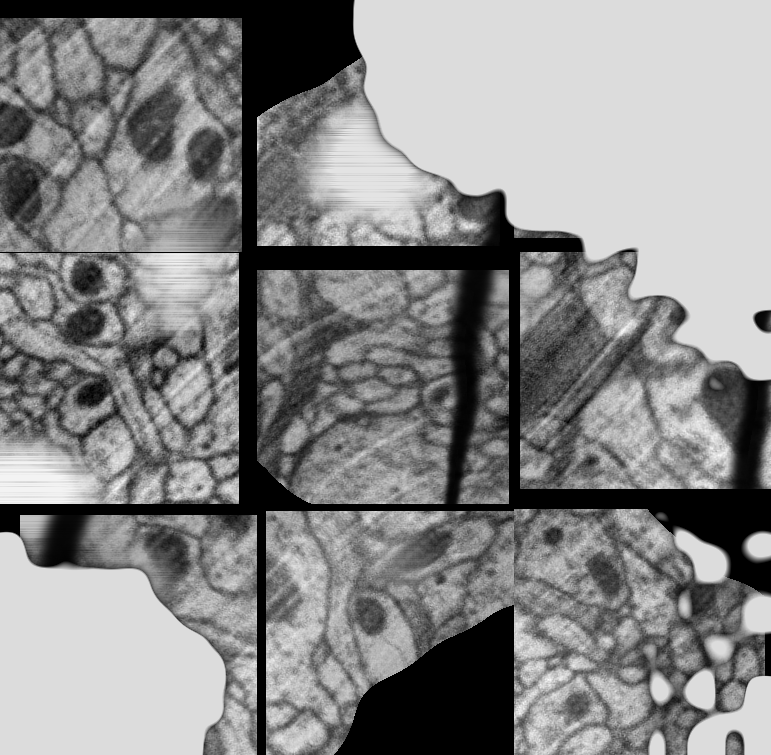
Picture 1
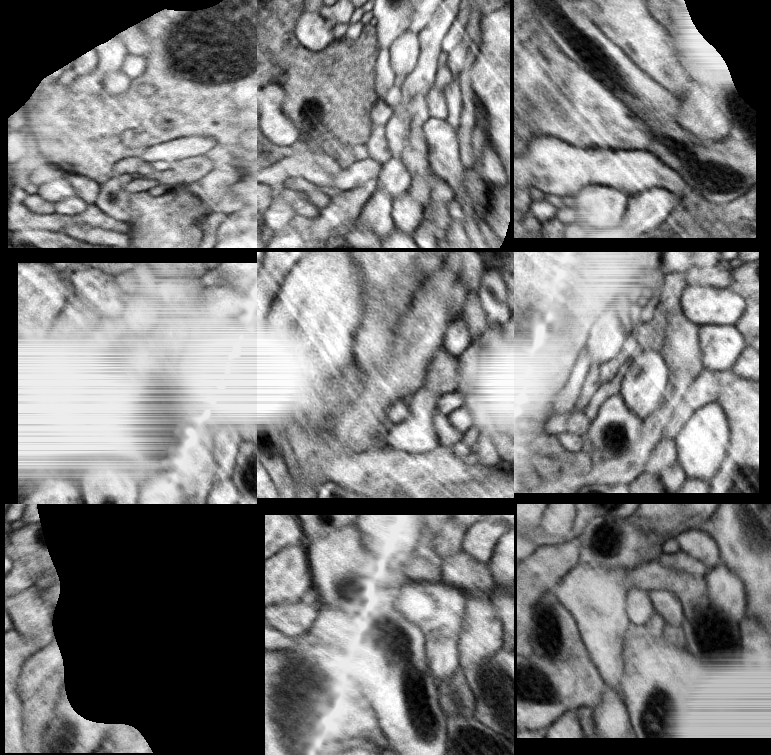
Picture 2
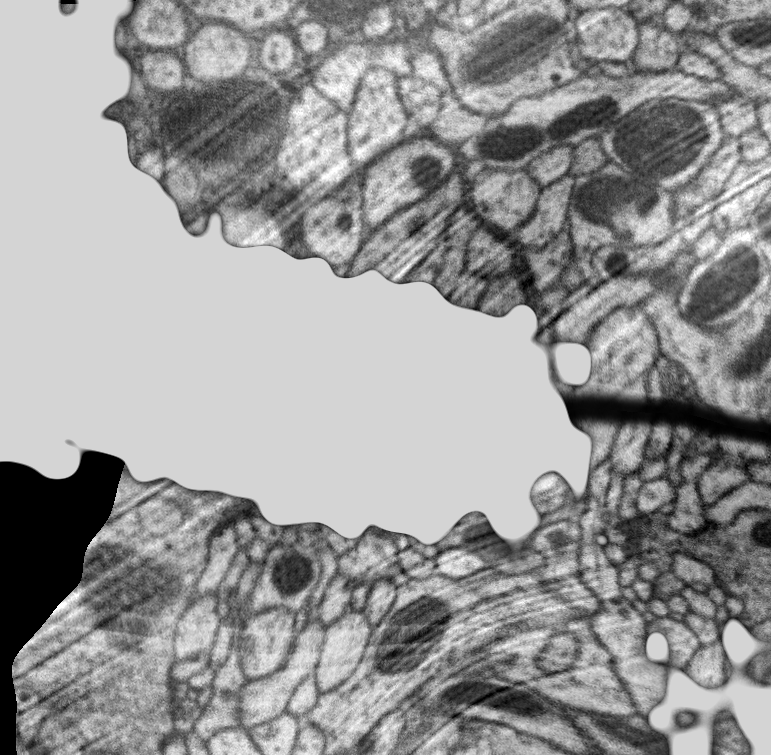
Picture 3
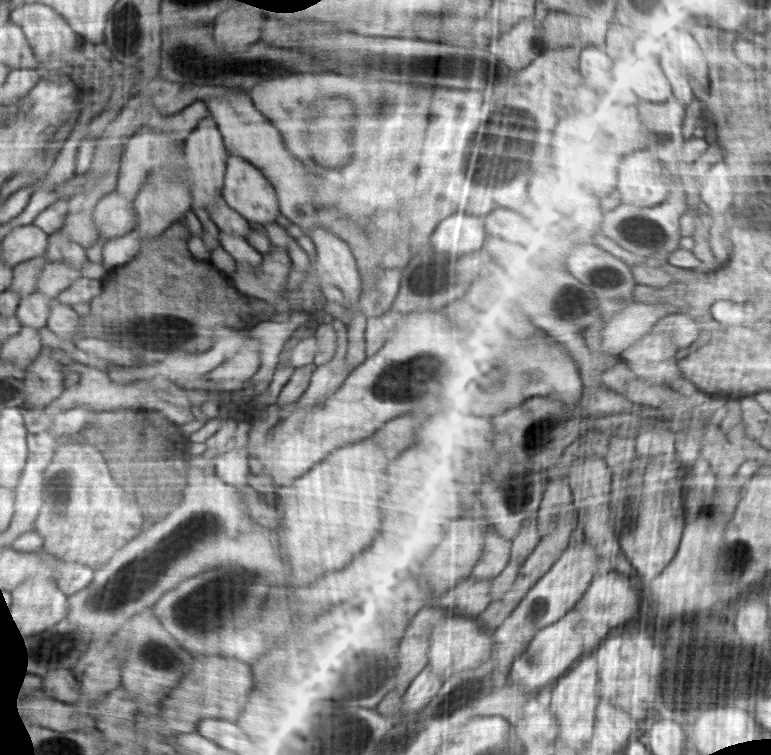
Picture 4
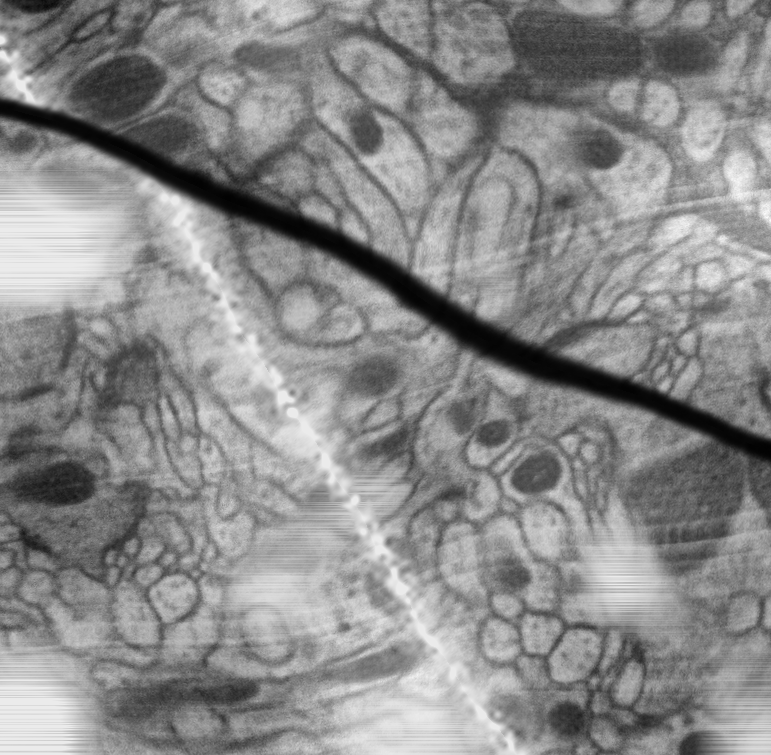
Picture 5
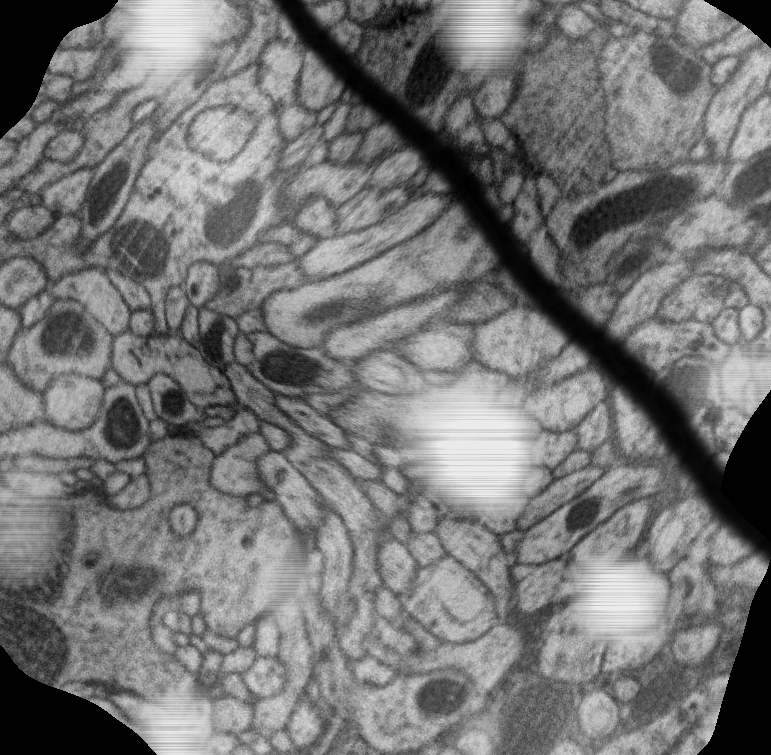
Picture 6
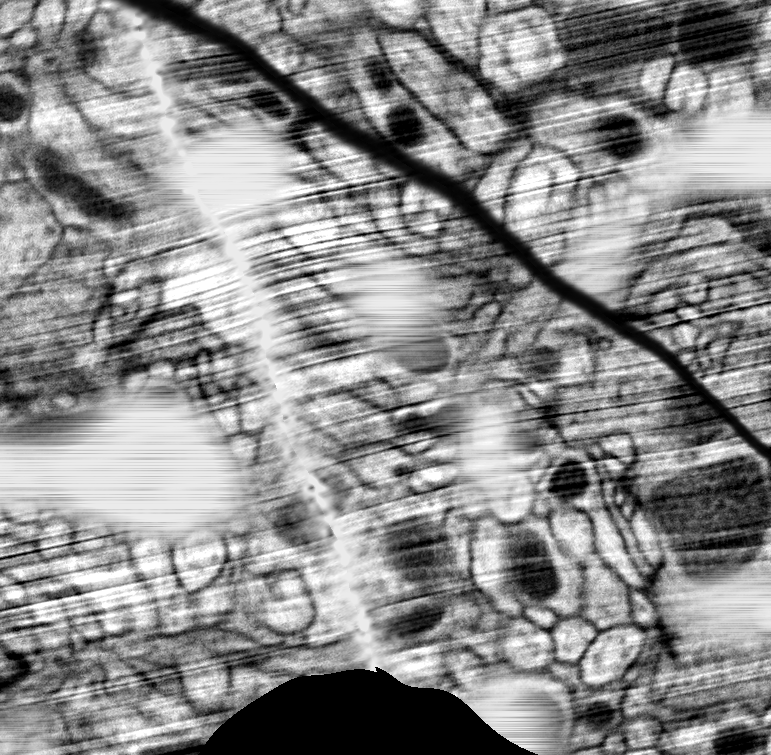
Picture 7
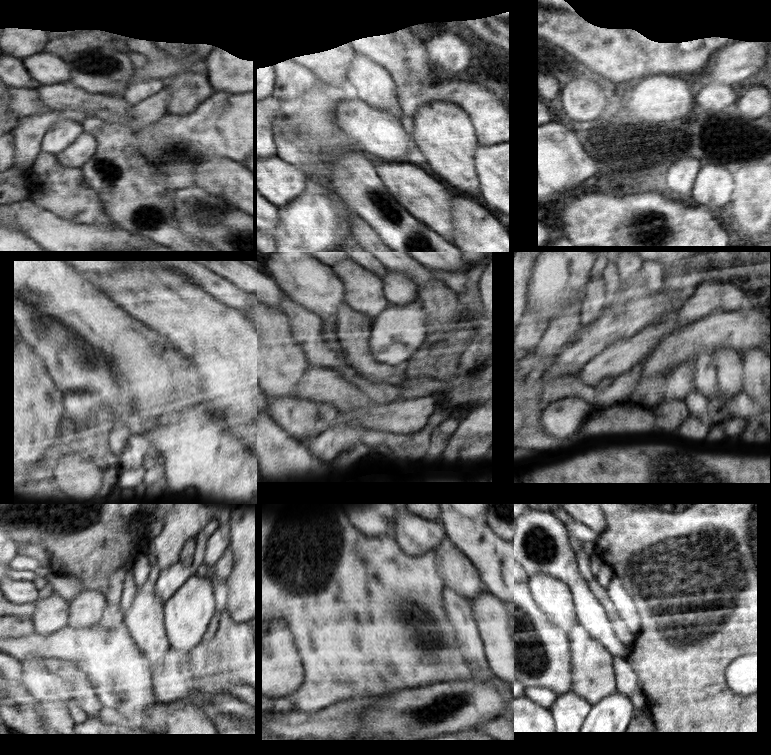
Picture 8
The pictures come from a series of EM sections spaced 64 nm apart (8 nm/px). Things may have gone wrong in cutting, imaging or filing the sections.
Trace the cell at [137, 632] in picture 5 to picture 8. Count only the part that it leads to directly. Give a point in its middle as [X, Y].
[147, 617]

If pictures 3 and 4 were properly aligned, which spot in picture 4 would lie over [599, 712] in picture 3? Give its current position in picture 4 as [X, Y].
[275, 77]

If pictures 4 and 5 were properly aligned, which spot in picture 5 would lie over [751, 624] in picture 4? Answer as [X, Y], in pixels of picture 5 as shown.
[623, 97]

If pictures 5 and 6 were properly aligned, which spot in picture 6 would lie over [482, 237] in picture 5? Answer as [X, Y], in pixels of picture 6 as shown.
[450, 586]

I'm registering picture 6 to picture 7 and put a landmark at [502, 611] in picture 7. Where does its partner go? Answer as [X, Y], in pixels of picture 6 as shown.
[60, 275]

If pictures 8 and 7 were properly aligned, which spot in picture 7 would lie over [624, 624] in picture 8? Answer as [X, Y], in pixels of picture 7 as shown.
[643, 556]

